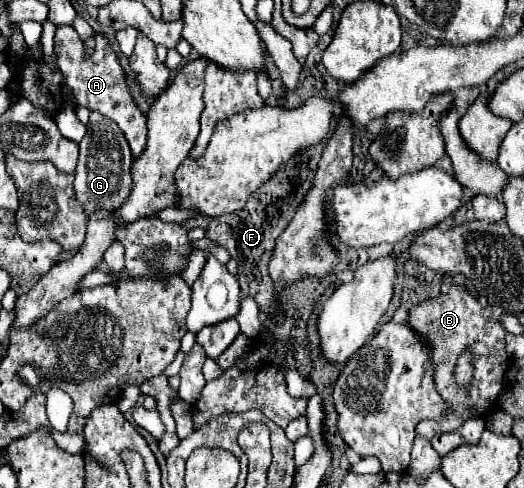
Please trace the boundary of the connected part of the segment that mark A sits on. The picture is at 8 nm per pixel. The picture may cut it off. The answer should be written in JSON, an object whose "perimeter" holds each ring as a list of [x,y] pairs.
{"perimeter":[[[71,25],[57,27],[57,35],[55,35],[57,65],[63,73],[65,85],[71,87],[71,91],[73,91],[75,103],[79,107],[85,107],[89,111],[99,111],[101,115],[113,119],[125,133],[133,157],[139,157],[141,151],[145,149],[145,141],[147,141],[145,115],[139,109],[139,105],[135,103],[135,99],[127,87],[127,75],[121,69],[121,63],[117,59],[117,53],[111,49],[109,39],[103,33],[95,33],[93,39],[95,39],[93,53],[87,55],[83,39],[77,35],[77,31]]]}

